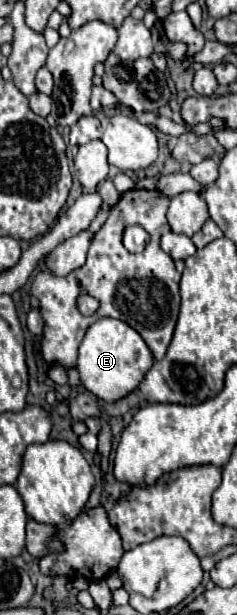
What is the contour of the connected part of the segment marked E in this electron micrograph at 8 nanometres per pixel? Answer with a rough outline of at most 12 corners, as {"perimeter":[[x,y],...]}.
{"perimeter":[[93,322],[81,384],[105,402],[137,388],[153,354],[129,324]]}

